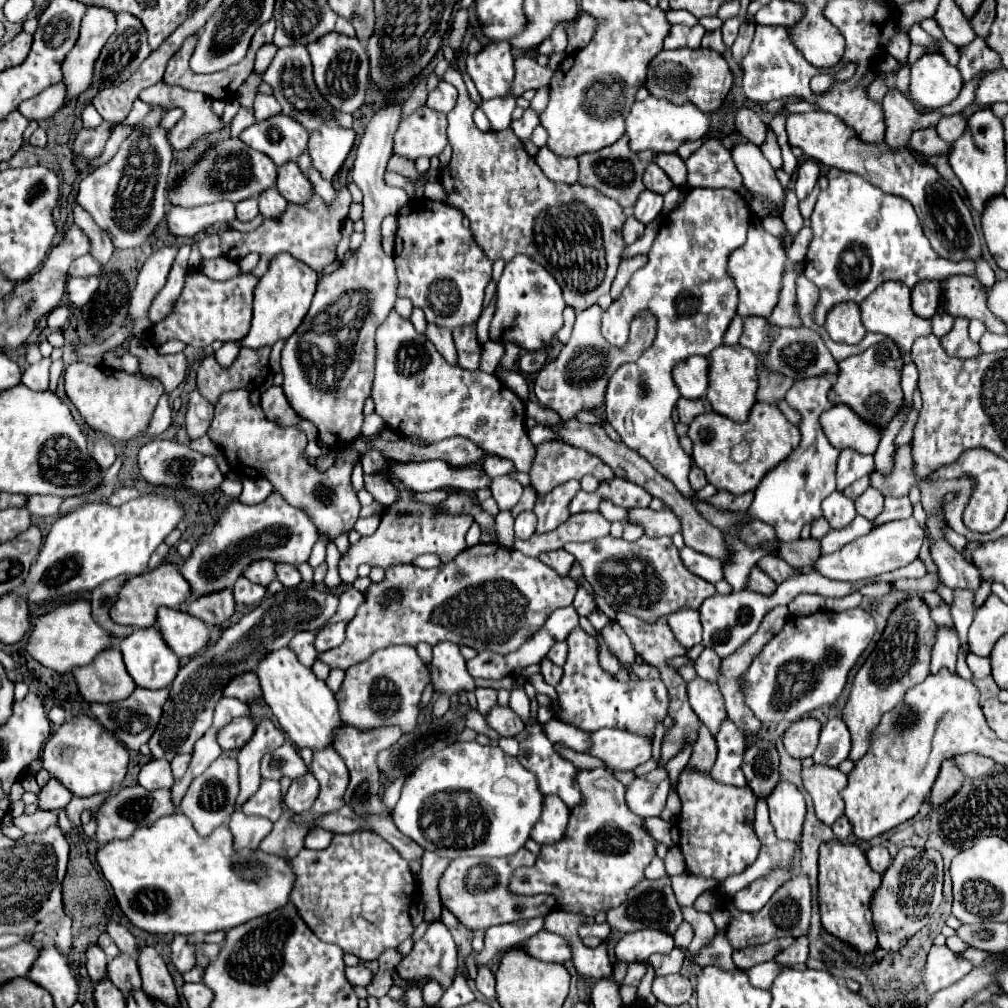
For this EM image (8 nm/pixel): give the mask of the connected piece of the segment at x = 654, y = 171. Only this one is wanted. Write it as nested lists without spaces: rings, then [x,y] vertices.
[[[652,162],[644,172],[644,186],[656,194],[666,194],[672,188],[672,182],[664,174],[664,170]]]

